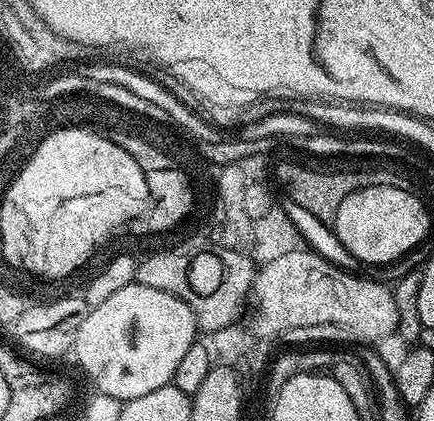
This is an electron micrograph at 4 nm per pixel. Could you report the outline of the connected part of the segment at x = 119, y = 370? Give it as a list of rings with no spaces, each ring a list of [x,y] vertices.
[[[131,285],[119,288],[115,296],[89,312],[79,324],[71,354],[97,385],[96,393],[113,396],[124,404],[170,385],[179,359],[193,346],[198,334],[195,316],[179,296],[159,288]]]

